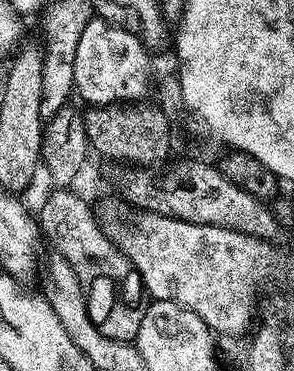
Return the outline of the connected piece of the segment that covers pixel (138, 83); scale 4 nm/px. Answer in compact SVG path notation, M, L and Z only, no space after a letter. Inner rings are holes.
M91 18L88 26L84 26L84 34L80 34L80 42L76 45L76 70L74 71L74 86L77 95L83 96L90 106L105 106L107 104L139 101L150 84L151 53L142 44L140 38L134 37L128 30L106 20Z

